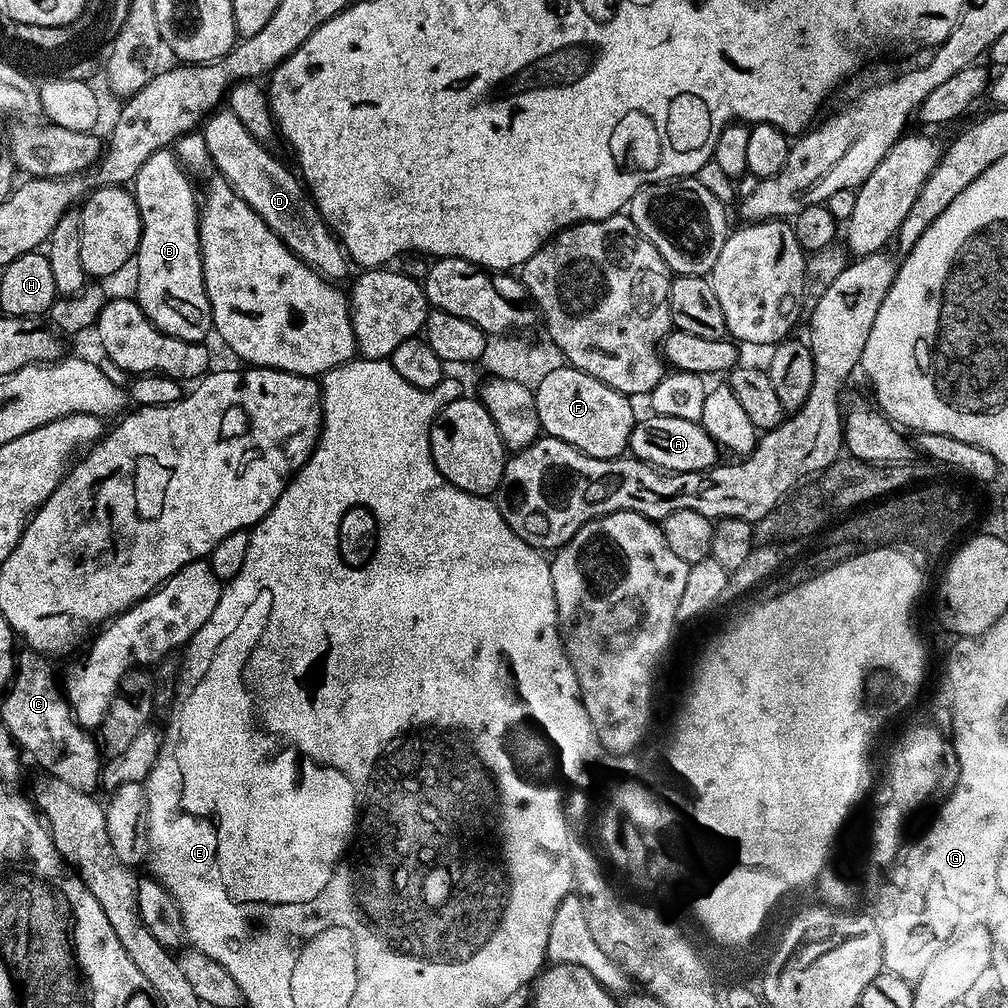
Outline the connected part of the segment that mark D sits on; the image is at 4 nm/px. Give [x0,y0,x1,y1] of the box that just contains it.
[202,110,350,282]

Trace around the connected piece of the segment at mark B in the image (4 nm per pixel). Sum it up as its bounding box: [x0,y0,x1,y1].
[134,150,212,344]

